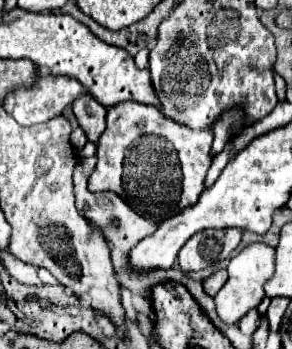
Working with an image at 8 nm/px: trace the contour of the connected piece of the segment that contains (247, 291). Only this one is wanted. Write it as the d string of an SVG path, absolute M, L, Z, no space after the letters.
M252 243L246 249L242 249L236 257L230 259L226 271L228 271L228 281L214 295L214 303L216 303L218 317L226 325L234 325L250 309L256 309L260 305L260 301L264 299L264 283L272 277L272 271L274 271L274 249L264 243Z

